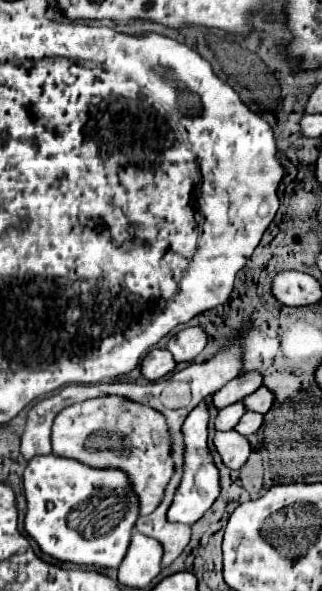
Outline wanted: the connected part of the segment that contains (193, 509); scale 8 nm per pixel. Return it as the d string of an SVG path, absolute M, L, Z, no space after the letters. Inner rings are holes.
M201 401L191 415L185 419L183 423L183 433L185 433L185 471L183 471L183 481L175 493L175 499L167 511L167 519L175 521L175 523L185 523L185 525L193 525L195 521L199 521L215 503L215 499L221 493L221 485L219 485L219 471L213 463L213 455L209 451L207 445L207 431L209 427L209 405L207 401Z

